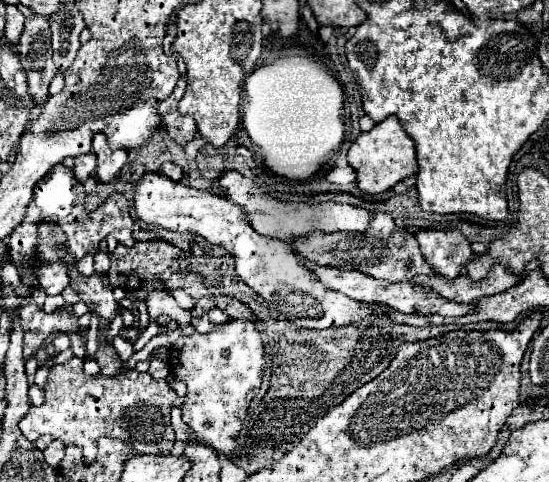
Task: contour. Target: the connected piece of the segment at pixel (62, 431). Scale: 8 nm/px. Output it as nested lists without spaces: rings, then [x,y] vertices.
[[[72,357],[64,365],[52,365],[48,383],[44,387],[44,403],[40,407],[28,409],[20,419],[20,431],[28,441],[36,441],[42,435],[52,435],[64,445],[78,445],[84,451],[84,461],[92,463],[96,459],[96,445],[100,437],[116,437],[132,445],[134,455],[168,455],[174,445],[174,431],[170,425],[170,409],[176,401],[176,391],[168,387],[164,379],[154,379],[148,373],[136,373],[134,369],[116,377],[94,377],[82,371],[82,359]]]

